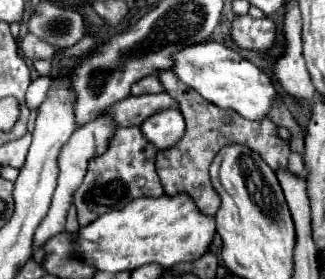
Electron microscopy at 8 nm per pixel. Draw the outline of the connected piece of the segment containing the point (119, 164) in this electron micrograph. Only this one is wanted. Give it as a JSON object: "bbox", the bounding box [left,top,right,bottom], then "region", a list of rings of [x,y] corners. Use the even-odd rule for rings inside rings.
{"bbox":[74,126,164,226],"region":[[[138,126],[130,128],[116,128],[108,148],[104,154],[92,158],[88,162],[88,170],[84,176],[82,186],[74,192],[74,206],[78,210],[78,222],[80,226],[96,220],[100,214],[122,208],[128,200],[134,198],[160,198],[164,194],[164,188],[160,184],[160,178],[154,170],[154,158],[158,148],[148,142]],[[136,178],[144,178],[144,186],[136,186]]]}

